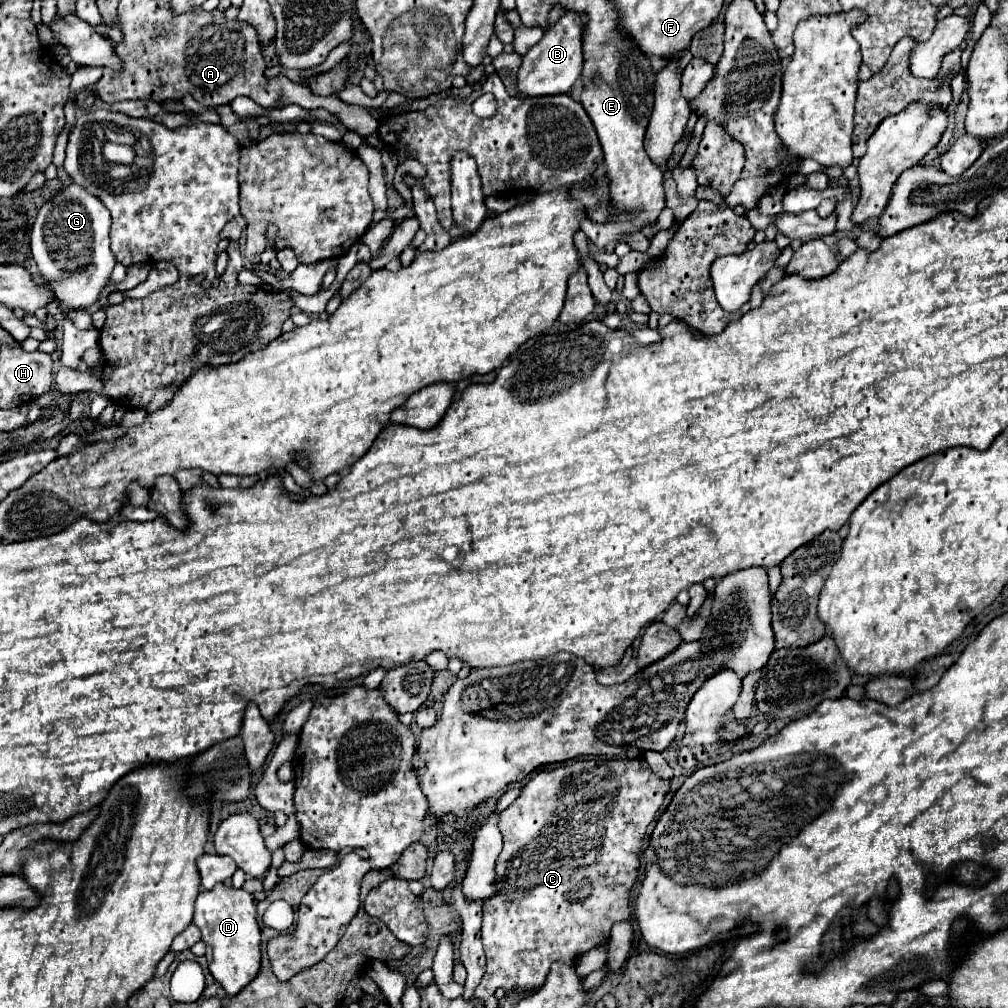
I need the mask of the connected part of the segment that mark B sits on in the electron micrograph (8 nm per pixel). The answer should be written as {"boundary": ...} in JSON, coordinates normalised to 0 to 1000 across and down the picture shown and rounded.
{"boundary":[[[563,11],[549,29],[543,29],[539,39],[523,51],[513,72],[513,92],[517,96],[537,96],[537,94],[555,94],[566,92],[572,76],[578,68],[578,51],[576,51],[576,31],[578,15]]]}

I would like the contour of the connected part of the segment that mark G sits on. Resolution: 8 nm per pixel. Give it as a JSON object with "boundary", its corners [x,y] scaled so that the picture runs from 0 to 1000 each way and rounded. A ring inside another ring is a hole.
{"boundary":[[[74,182],[59,188],[39,207],[31,229],[31,249],[45,281],[53,285],[63,311],[66,311],[68,305],[90,305],[98,299],[100,287],[108,281],[114,265],[114,255],[108,247],[108,225],[110,213],[106,205]]]}

